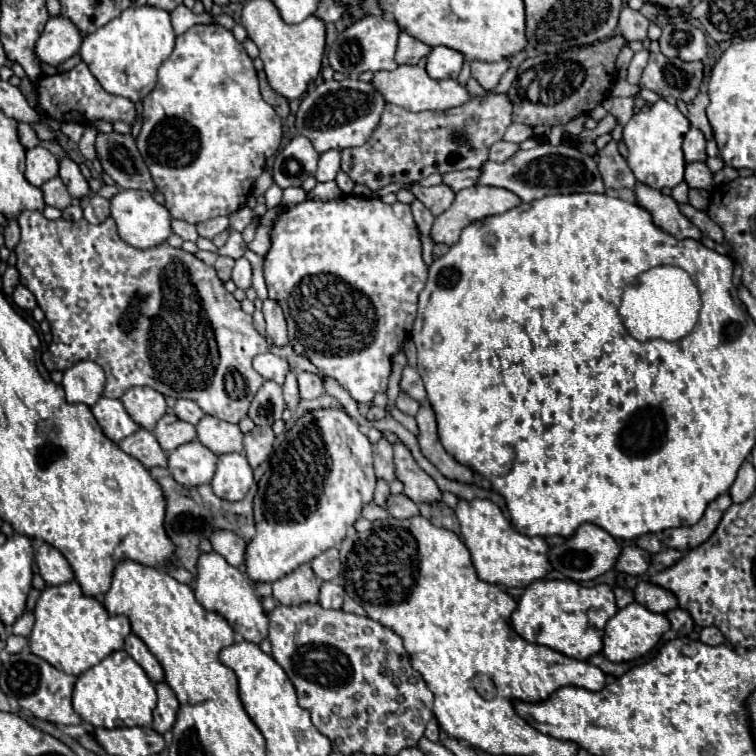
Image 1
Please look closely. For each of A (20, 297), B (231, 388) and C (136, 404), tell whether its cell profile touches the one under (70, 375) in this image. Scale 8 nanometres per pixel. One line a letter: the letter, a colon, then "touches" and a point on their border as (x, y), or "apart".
A: apart
B: touches (93, 362)
C: apart

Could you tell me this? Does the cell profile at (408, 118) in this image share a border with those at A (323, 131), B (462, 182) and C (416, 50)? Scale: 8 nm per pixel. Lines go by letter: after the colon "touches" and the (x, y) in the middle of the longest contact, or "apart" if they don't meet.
A: touches (370, 134)
B: touches (460, 170)
C: apart

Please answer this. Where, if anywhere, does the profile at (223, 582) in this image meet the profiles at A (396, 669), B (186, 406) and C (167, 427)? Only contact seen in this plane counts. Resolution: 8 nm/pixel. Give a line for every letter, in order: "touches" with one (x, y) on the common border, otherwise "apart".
A: touches (268, 625)
B: apart
C: apart

